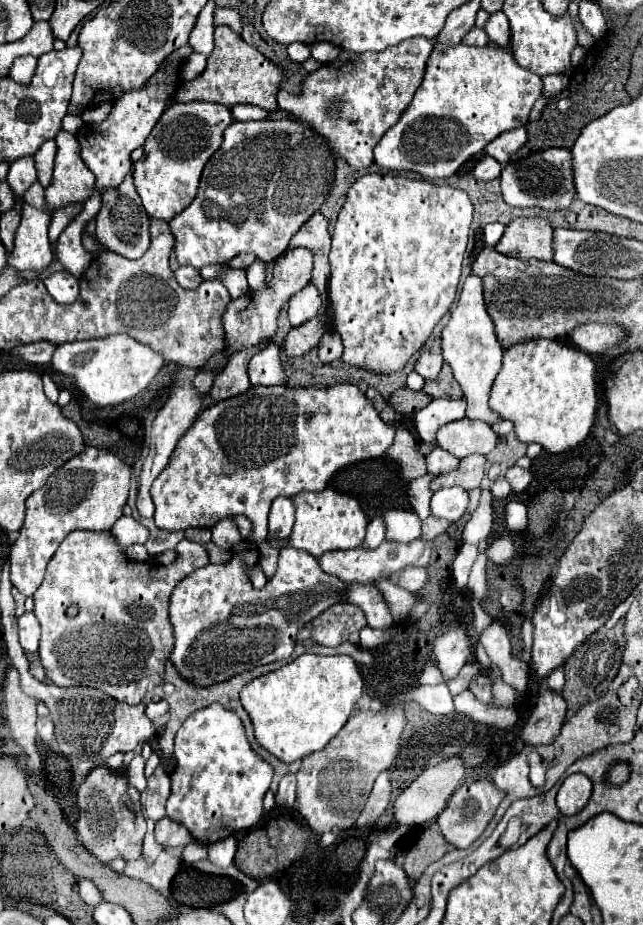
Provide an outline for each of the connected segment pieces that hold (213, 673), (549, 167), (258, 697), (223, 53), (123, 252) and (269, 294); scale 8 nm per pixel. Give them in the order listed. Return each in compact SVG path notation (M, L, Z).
M241 540L231 548L233 556L227 564L209 564L201 570L195 570L193 574L185 576L173 590L171 600L169 600L169 618L173 626L173 650L169 660L177 668L179 676L195 686L211 686L225 682L245 670L253 670L263 664L271 664L275 660L285 660L293 654L295 642L297 642L297 632L313 622L321 612L325 612L329 606L341 602L341 590L345 584L337 580L337 576L331 576L327 572L321 574L319 562L317 562L317 586L305 584L303 572L299 568L299 558L295 556L309 556L307 552L301 550L289 550L291 554L291 582L267 582L261 590L251 586L249 580L249 566L257 564L257 546L249 540Z
M547 148L543 152L535 152L527 158L507 164L501 170L501 194L503 200L511 206L539 206L545 210L561 210L571 204L575 198L573 180L571 180L571 152L563 148Z
M301 654L279 670L247 682L241 688L241 704L253 722L257 744L289 764L323 750L345 726L361 692L363 680L353 658Z
M219 26L215 30L215 48L211 56L207 58L205 72L191 82L183 82L183 86L177 90L175 100L179 102L193 102L193 100L205 100L205 102L219 102L227 108L245 102L259 106L267 112L277 112L277 92L281 84L287 80L283 68L269 62L255 46L247 44L241 36L237 36L233 30Z
M131 174L125 178L121 188L117 188L117 190L119 192L101 192L103 208L95 218L95 222L97 222L95 238L101 246L101 250L115 252L119 256L135 260L135 258L141 258L149 250L149 244L151 244L149 216L145 216L145 208L141 208L141 198L137 196L137 192L133 188Z
M287 248L273 264L273 274L271 282L263 286L261 290L249 290L245 296L235 298L229 302L225 314L223 314L223 332L225 332L225 358L231 358L235 352L253 348L265 340L271 340L273 334L277 332L277 318L285 302L293 294L297 294L301 288L305 288L311 280L311 270L313 270L313 254L309 248Z

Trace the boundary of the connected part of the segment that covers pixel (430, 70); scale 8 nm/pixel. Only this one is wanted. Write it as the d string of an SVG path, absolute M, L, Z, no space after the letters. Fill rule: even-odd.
M435 40L425 78L411 104L375 146L375 164L391 172L417 172L429 180L449 178L491 140L507 130L525 126L541 94L541 78L521 68L505 48L447 46Z

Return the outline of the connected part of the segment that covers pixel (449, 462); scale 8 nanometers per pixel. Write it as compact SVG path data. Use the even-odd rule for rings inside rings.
M439 446L427 456L427 472L435 474L435 476L451 472L453 468L457 468L457 464L459 464L459 460L453 458L449 452L441 450Z

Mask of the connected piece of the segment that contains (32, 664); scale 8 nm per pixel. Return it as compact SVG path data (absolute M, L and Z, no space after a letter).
M27 652L25 656L27 656L27 660L29 660L29 670L31 670L31 674L33 674L37 680L45 680L45 670L41 668L41 662L39 662L39 654L37 654L37 652L35 652L35 654Z

